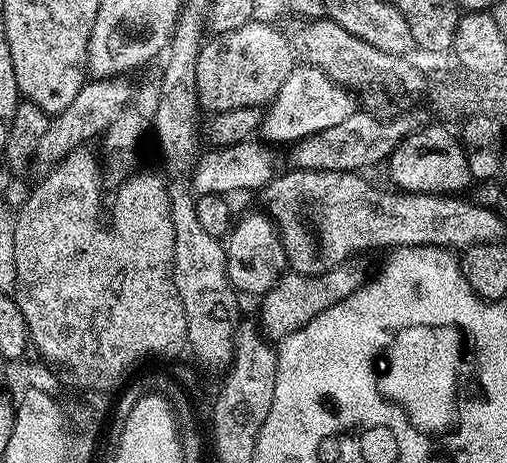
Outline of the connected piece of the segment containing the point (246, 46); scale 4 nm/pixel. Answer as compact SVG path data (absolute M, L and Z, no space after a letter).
M253 21L203 42L196 61L198 106L203 112L219 113L245 107L262 109L280 93L280 85L284 85L296 59L290 56L285 37L273 30L276 29L269 24Z

